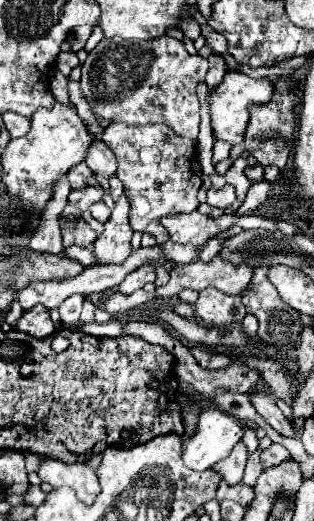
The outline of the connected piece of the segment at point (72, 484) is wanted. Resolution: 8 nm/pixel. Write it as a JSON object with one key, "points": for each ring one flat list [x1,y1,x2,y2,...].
{"points":[[44,459,38,475,44,483,50,483,54,489,64,485,74,489,76,497,84,505,92,505,96,495,100,493,98,475,86,463,62,463,54,459]]}

